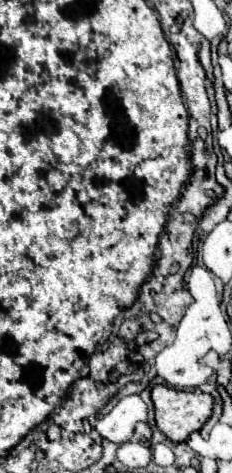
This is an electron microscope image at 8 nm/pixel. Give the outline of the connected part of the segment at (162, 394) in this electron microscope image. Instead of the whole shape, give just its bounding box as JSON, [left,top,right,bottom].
[151,385,213,441]

